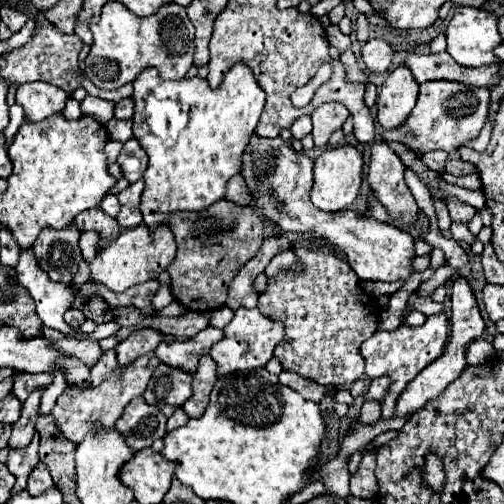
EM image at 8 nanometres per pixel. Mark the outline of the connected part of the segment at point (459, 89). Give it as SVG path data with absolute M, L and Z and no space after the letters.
M433 80L433 82L421 84L417 106L411 118L407 118L403 126L385 130L383 140L399 140L411 146L411 150L415 150L419 156L435 152L435 150L453 154L467 140L473 140L479 136L487 116L489 116L489 90L487 88L475 88L475 86L467 86L461 82Z

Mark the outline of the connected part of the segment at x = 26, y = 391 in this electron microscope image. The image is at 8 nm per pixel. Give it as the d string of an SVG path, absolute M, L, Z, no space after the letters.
M15 372L15 374L13 374L13 380L15 380L15 384L13 384L13 394L15 394L21 402L25 402L27 396L29 396L35 388L39 388L39 386L49 386L49 384L51 384L51 374L19 374L19 372Z

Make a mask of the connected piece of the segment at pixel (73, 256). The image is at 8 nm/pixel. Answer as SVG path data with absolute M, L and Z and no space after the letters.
M73 224L63 230L41 230L33 250L39 266L49 274L51 280L71 284L71 278L83 260L79 234L81 232Z

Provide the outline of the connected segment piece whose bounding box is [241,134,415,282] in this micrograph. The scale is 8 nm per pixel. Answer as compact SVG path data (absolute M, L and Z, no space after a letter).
M253 134L243 152L241 176L247 182L253 204L267 220L277 224L283 232L313 232L333 248L339 248L349 256L347 262L361 280L395 282L409 278L411 258L415 256L411 234L353 210L331 214L315 208L309 198L313 186L313 160L305 152L295 152L291 144L287 144L285 150L285 140L281 136L259 138Z

